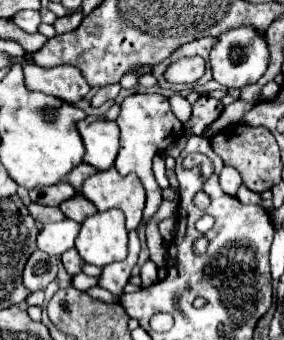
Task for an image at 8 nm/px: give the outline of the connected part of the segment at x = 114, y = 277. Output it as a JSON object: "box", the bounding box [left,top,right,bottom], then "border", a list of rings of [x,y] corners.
{"box":[100,232,140,296],"border":[[[130,232],[130,242],[128,242],[128,256],[122,262],[112,262],[108,266],[104,266],[104,272],[100,276],[100,286],[110,290],[114,296],[122,296],[124,294],[124,286],[130,280],[130,272],[136,266],[138,260],[138,252],[140,252],[140,242],[136,232]]]}

